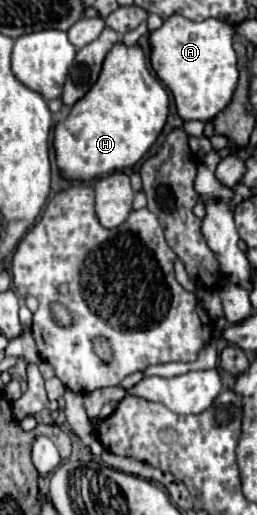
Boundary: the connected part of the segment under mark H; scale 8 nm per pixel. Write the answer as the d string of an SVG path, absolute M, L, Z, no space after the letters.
M119 41L107 53L97 83L89 89L89 93L83 99L79 99L71 107L69 117L63 123L57 123L57 127L55 127L57 165L61 167L61 173L67 179L79 179L79 181L105 177L113 171L123 171L127 167L133 167L135 163L141 161L141 157L157 141L157 137L161 135L161 131L165 127L167 117L169 117L169 93L149 73L143 47L141 45L127 47Z

